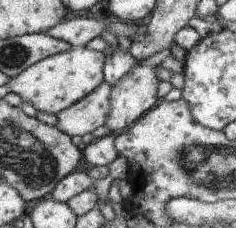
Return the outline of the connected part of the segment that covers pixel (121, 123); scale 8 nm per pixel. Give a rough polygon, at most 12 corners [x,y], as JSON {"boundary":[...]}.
{"boundary":[[166,49],[138,62],[111,87],[110,133],[128,129],[159,102]]}

